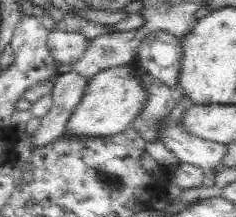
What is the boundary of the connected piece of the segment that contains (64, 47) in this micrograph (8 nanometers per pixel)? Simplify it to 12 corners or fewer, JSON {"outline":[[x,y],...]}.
{"outline":[[81,32],[48,33],[55,61],[79,61],[90,43]]}

